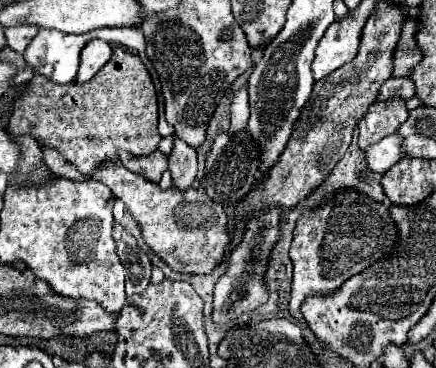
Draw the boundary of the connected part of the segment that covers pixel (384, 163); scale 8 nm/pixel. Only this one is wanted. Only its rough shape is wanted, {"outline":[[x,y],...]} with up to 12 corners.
{"outline":[[384,137],[366,153],[368,167],[384,173],[404,157],[402,137]]}

